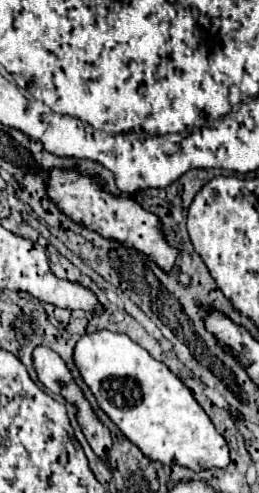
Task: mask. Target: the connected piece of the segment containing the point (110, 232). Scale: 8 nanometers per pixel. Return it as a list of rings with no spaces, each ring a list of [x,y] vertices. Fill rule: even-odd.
[[[61,170],[51,172],[47,192],[49,192],[49,198],[59,206],[59,210],[71,216],[75,222],[83,222],[87,228],[101,232],[101,236],[105,238],[121,240],[123,244],[129,244],[131,248],[145,252],[151,260],[155,260],[165,270],[173,268],[179,252],[165,242],[159,218],[143,210],[133,198],[115,198],[103,192],[93,178],[87,178],[75,172],[61,172]]]

